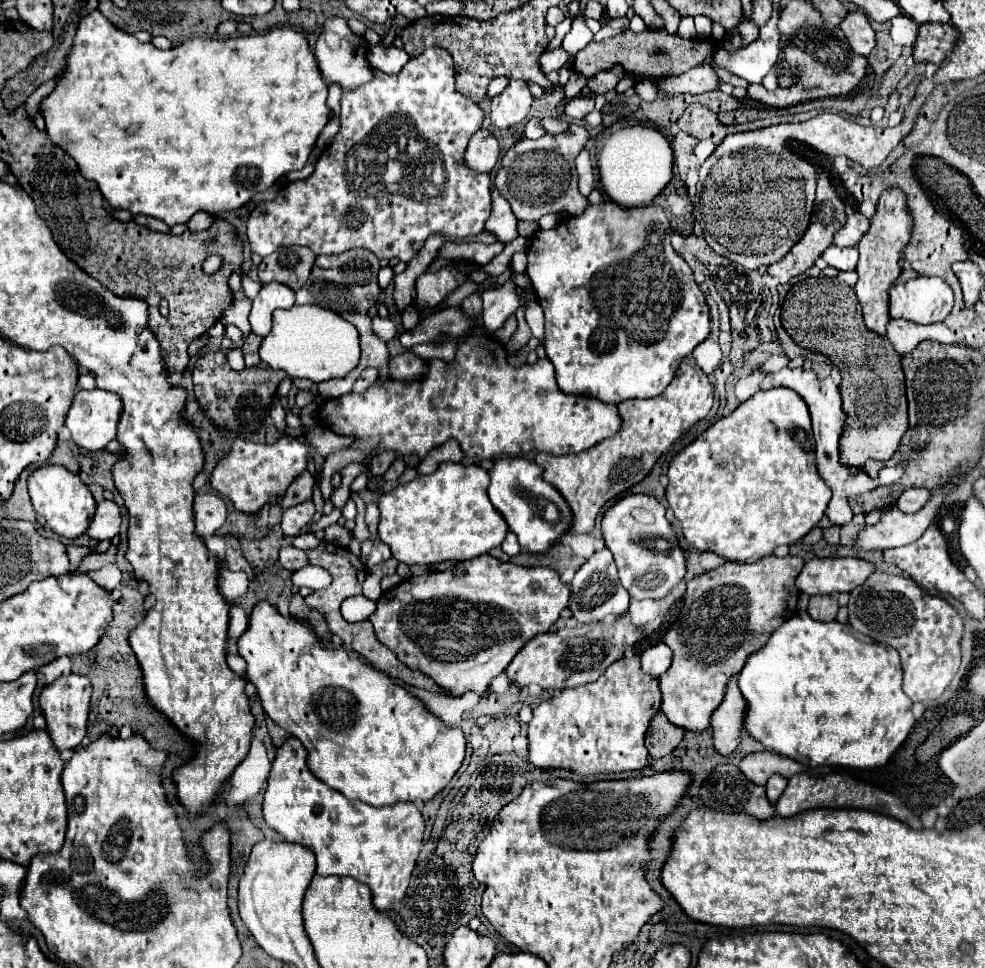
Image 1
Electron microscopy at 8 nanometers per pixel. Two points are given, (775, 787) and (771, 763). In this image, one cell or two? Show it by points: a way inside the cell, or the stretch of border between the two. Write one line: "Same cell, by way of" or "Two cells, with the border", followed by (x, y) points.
Two cells, with the border (765, 786), (767, 784), (767, 781), (770, 779), (770, 776), (776, 775), (777, 773), (781, 774), (782, 776), (785, 776), (788, 779)

